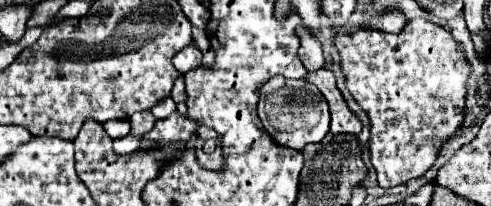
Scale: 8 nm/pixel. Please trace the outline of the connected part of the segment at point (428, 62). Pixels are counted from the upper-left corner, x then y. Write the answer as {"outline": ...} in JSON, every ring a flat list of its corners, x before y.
{"outline":[[414,19,404,25,398,35,382,31,358,31,352,35,338,33,334,45,342,57,342,71,354,99,370,115,370,153,372,165,378,171,380,187,388,189,420,177,432,167,444,139,450,137,462,123,462,107,466,95,466,77,470,73,464,53,458,51,454,37,426,19]]}

